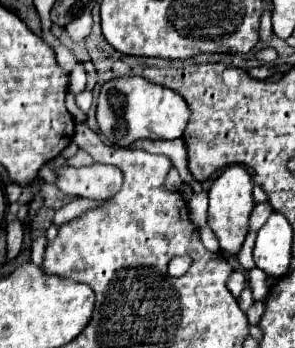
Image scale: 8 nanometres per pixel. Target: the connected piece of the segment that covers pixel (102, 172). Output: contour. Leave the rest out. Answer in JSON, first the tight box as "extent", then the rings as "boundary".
{"extent":[52,157,122,199],"boundary":[[[62,157],[52,161],[58,169],[56,185],[72,197],[86,199],[108,199],[116,195],[122,187],[122,171],[114,165],[92,163],[90,167],[68,167],[62,165]]]}

